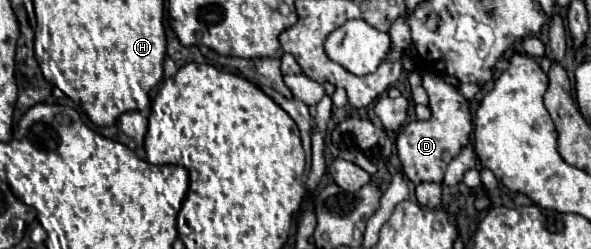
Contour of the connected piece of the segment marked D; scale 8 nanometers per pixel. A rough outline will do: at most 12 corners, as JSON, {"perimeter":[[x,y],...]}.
{"perimeter":[[427,72],[431,117],[397,138],[413,184],[441,182],[469,144],[469,100]]}

